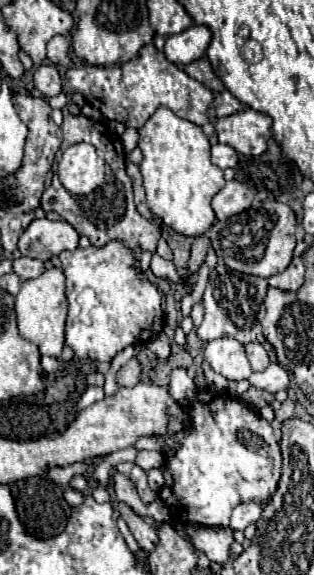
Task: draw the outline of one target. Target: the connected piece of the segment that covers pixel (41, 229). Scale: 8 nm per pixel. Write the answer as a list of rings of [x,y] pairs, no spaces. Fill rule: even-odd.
[[[33,220],[19,238],[21,256],[39,258],[43,262],[51,256],[59,256],[63,250],[75,250],[79,244],[79,234],[65,220]]]

